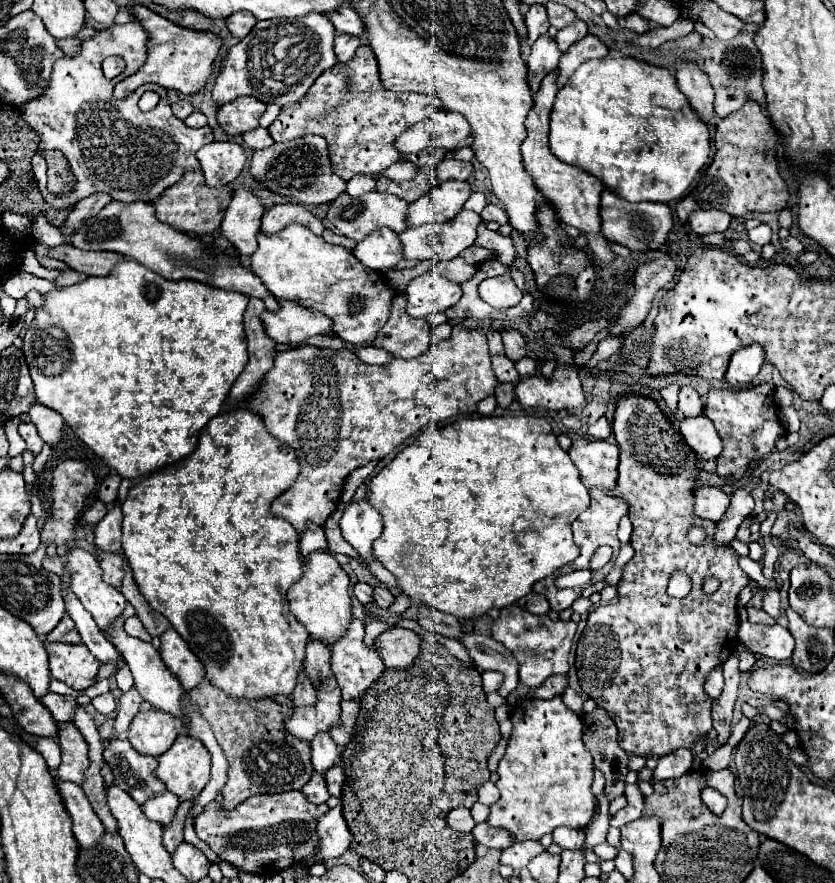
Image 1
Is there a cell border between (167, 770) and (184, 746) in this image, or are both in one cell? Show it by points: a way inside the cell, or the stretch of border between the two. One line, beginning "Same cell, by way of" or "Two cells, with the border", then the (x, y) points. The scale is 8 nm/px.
Same cell, by way of (170, 756)

